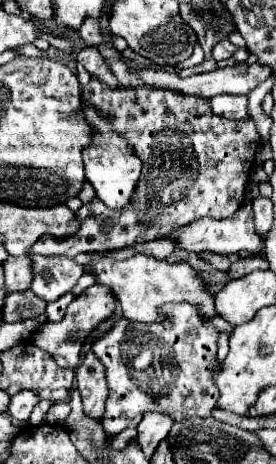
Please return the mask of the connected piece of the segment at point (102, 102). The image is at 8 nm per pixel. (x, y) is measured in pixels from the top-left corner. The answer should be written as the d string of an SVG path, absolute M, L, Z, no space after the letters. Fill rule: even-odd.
M98 79L84 85L82 95L108 115L114 115L116 131L136 147L142 159L142 175L134 189L132 203L120 209L120 215L106 215L104 203L94 197L76 211L80 227L74 235L42 235L30 253L64 257L104 253L160 239L202 217L228 219L236 213L244 199L254 151L260 145L260 135L258 131L254 135L256 125L252 119L230 121L218 117L206 99L174 91L152 91L148 87L112 89ZM186 173L190 173L188 179L182 177Z

